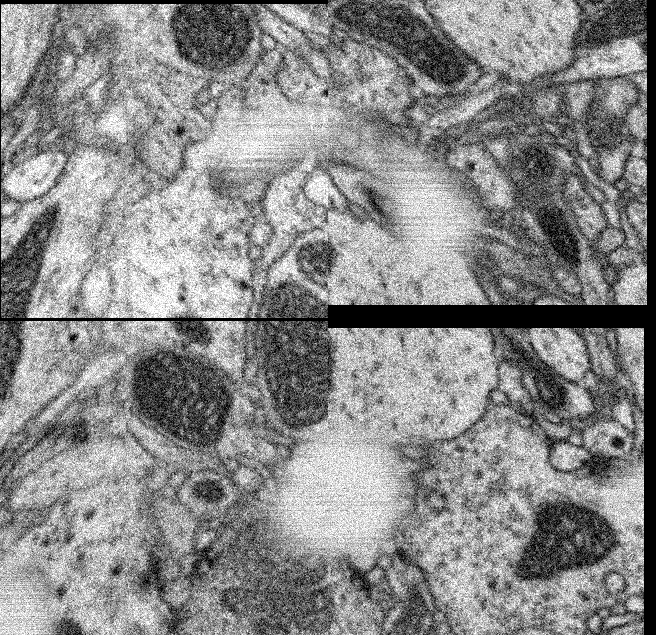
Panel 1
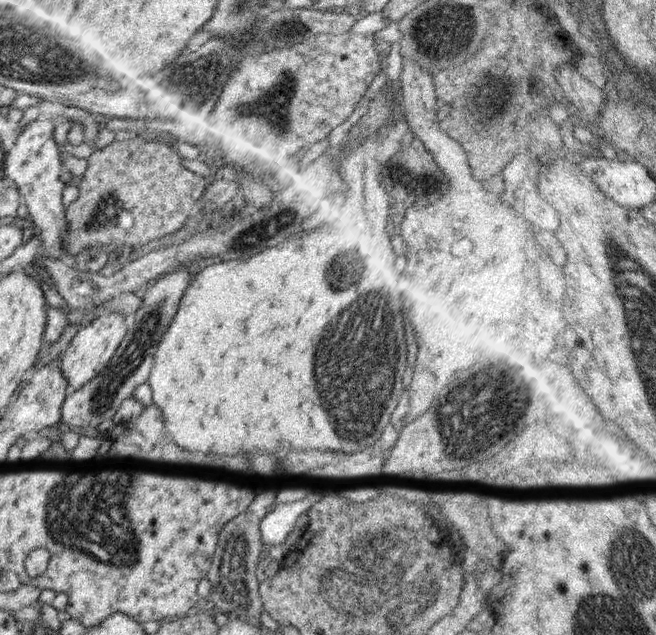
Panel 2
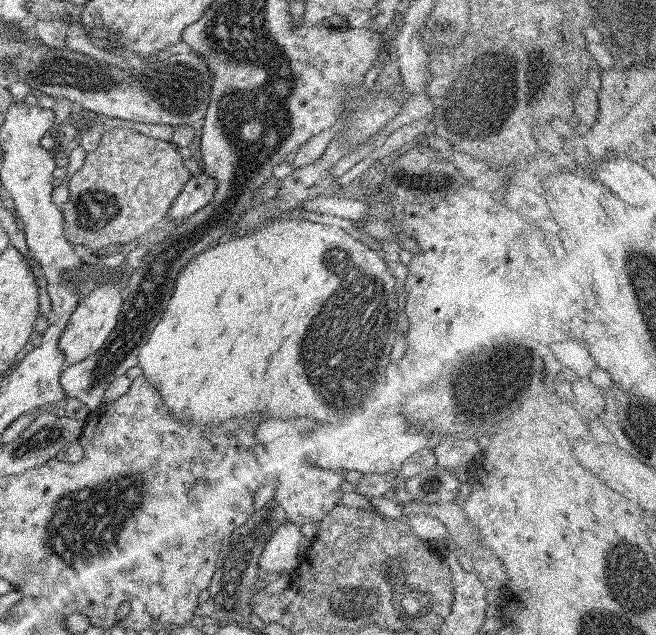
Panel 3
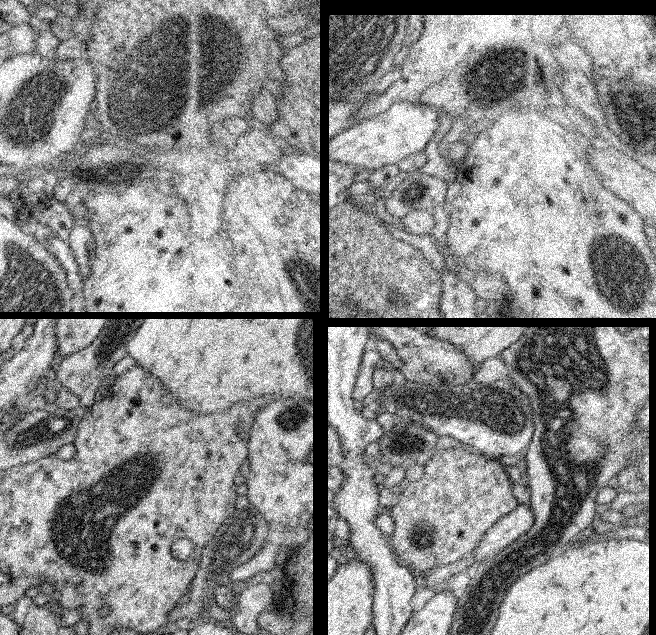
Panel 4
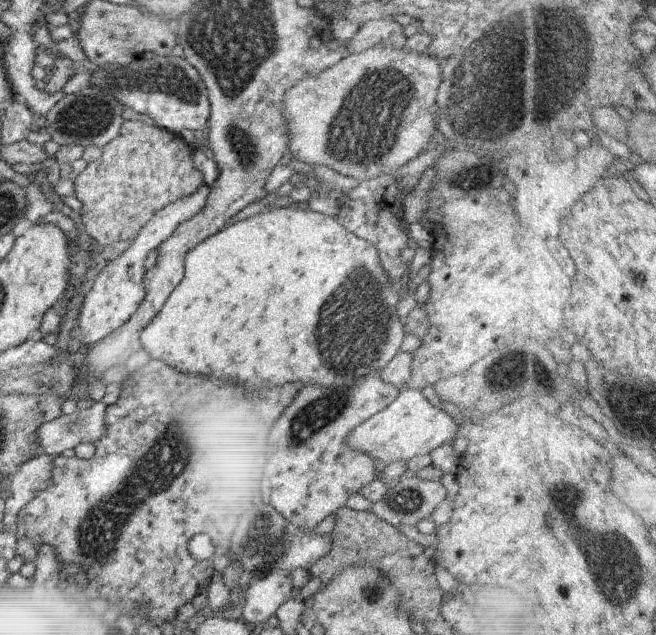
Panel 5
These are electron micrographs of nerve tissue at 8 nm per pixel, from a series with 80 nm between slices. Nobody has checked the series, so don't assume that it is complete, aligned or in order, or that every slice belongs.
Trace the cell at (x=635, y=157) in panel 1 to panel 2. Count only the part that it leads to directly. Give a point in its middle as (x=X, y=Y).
(x=1, y=196)

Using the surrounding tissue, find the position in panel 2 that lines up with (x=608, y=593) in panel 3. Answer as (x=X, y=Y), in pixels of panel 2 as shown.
(x=607, y=575)

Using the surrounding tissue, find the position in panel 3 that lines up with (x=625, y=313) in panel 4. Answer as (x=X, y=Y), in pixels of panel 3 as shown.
(x=631, y=611)

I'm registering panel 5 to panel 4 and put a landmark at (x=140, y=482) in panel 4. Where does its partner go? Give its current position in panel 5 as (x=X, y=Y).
(x=155, y=481)

